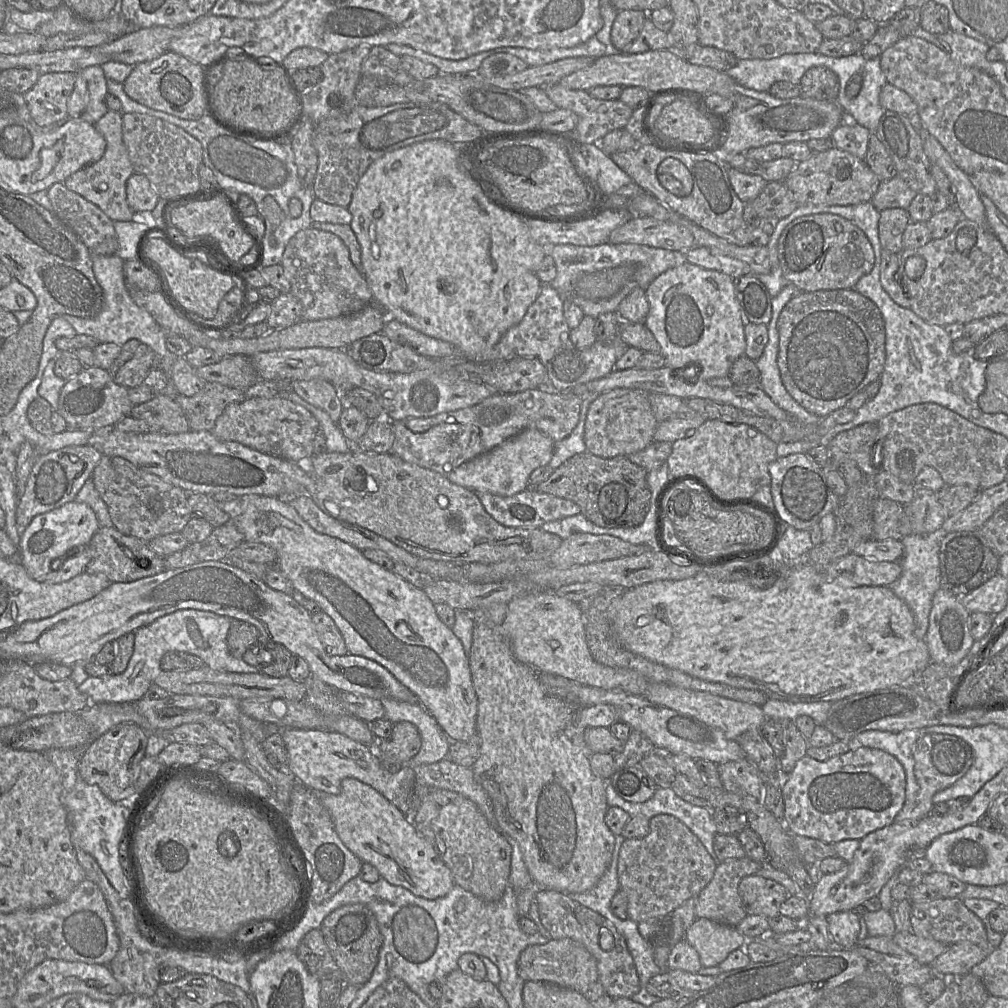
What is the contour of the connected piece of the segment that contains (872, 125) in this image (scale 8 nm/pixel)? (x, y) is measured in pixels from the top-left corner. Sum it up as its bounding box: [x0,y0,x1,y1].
[837,59,887,133]

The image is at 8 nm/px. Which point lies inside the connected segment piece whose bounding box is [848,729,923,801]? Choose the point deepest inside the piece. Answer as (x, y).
(901, 744)

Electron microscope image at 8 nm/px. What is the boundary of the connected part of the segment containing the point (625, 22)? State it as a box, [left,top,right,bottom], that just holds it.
[611,9,648,51]

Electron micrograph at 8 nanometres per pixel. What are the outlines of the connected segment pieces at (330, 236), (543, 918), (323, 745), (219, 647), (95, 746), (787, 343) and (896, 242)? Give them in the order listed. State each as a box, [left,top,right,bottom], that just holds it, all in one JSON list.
[[281,227,374,321],[534,889,640,999],[281,728,415,814],[80,609,260,703],[78,722,149,802],[777,289,886,417],[878,208,910,253]]

